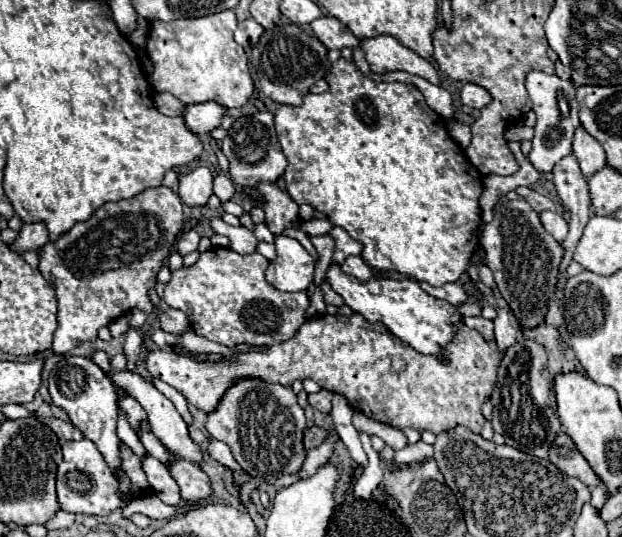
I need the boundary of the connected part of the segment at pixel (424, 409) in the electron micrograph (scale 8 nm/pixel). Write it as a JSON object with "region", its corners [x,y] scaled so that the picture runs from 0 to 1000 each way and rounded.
{"region":[[[566,583],[563,590],[556,587],[518,587],[489,598],[479,616],[473,620],[469,631],[424,646],[424,654],[379,654],[373,661],[360,661],[354,672],[315,672],[299,657],[283,657],[277,646],[273,650],[254,650],[244,654],[235,665],[235,683],[244,695],[244,702],[260,706],[264,713],[277,717],[286,724],[302,750],[318,758],[328,769],[341,769],[347,754],[354,750],[357,736],[379,717],[386,706],[418,706],[428,713],[450,713],[450,717],[469,717],[476,706],[502,706],[514,721],[547,732],[559,743],[559,750],[585,769],[595,780],[614,784],[621,791],[650,799],[662,795],[669,803],[695,803],[704,810],[707,803],[720,803],[733,791],[746,791],[756,803],[772,806],[778,791],[775,777],[775,750],[781,739],[788,739],[794,717],[797,717],[797,687],[804,680],[807,657],[801,654],[797,639],[781,639],[775,624],[749,605],[740,605],[740,616],[730,624],[727,639],[714,646],[714,665],[717,676],[707,676],[707,669],[695,661],[678,661],[666,654],[656,639],[637,631],[614,601],[592,601],[579,583]]]}

